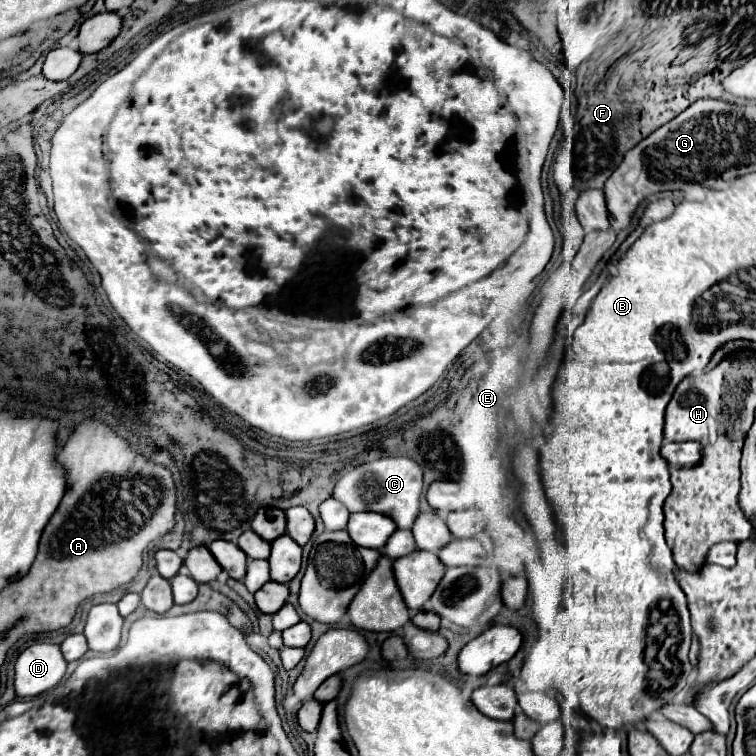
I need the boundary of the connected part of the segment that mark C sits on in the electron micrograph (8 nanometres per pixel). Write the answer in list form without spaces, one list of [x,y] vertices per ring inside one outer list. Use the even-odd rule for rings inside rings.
[[[405,456],[379,458],[361,464],[339,478],[333,490],[333,498],[343,502],[349,512],[379,512],[395,520],[397,528],[411,530],[419,516],[419,496],[423,488],[423,472],[419,464]]]

